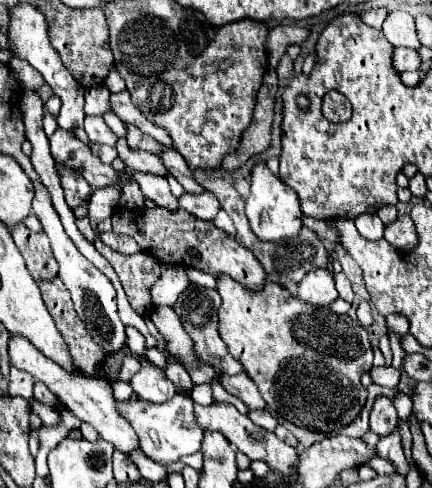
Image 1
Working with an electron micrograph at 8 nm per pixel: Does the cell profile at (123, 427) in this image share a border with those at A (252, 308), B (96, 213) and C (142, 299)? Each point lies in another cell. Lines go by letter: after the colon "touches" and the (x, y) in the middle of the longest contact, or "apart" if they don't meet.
A: apart
B: apart
C: apart

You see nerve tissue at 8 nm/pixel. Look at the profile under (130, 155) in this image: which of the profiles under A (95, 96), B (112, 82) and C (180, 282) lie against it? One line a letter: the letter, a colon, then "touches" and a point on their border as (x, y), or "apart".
A: apart
B: apart
C: apart

